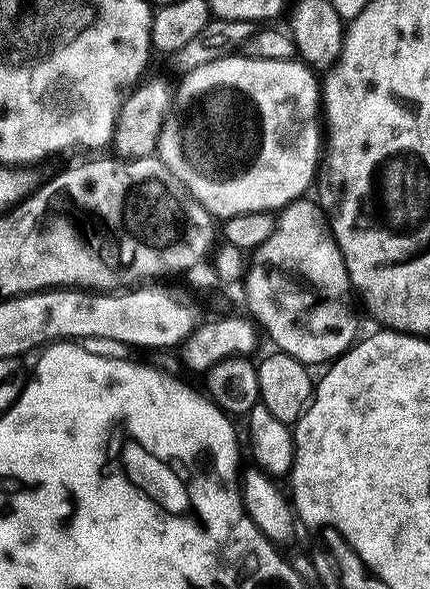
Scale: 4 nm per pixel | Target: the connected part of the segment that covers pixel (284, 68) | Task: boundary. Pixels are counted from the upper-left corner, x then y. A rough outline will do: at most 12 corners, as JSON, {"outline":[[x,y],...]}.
{"outline":[[244,53],[180,76],[156,158],[224,221],[314,186],[319,79]]}

